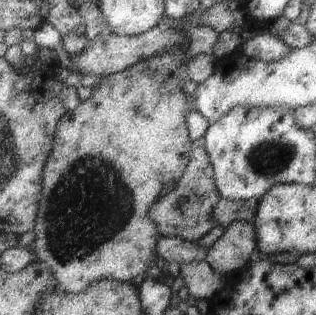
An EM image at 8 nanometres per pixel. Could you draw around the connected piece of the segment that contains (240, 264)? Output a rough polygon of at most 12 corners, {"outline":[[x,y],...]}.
{"outline":[[234,222],[205,252],[219,275],[258,254],[256,225]]}

